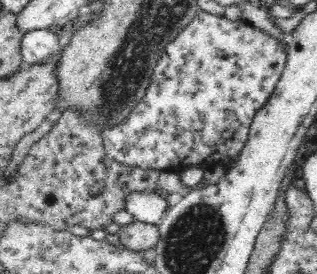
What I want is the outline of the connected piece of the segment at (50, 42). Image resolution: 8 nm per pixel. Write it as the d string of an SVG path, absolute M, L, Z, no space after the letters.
M37 28L25 32L21 43L22 62L27 67L57 62L63 41L64 33L54 34L49 28Z

